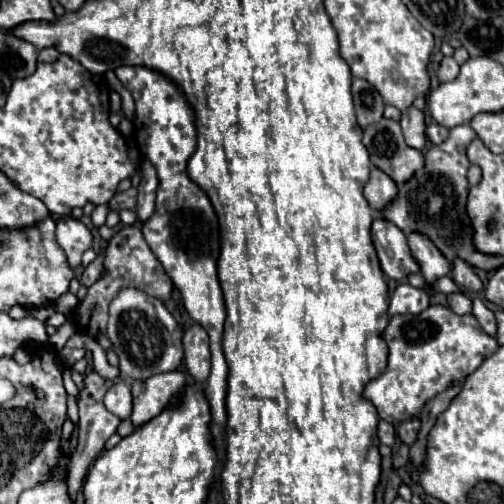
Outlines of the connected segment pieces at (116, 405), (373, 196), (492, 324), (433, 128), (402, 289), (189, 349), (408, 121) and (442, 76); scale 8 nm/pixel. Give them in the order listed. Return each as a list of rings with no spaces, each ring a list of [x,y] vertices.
[[[124,380],[116,382],[116,384],[106,392],[106,396],[104,396],[104,406],[106,406],[112,414],[116,414],[118,418],[122,418],[122,420],[130,418],[130,414],[132,414],[132,394],[130,394],[128,382],[124,382]]]
[[[372,166],[370,178],[364,186],[364,196],[366,196],[368,204],[374,210],[380,210],[380,206],[384,206],[384,202],[388,202],[388,198],[392,198],[392,194],[396,194],[396,182],[386,172]]]
[[[474,298],[472,302],[474,302],[474,316],[480,322],[480,326],[484,328],[484,332],[490,334],[490,336],[496,336],[496,316],[494,316],[494,312],[480,298]]]
[[[434,122],[434,124],[430,124],[426,128],[426,136],[428,136],[428,140],[432,144],[442,144],[448,138],[448,128],[444,128],[444,126],[440,126],[440,124]]]
[[[408,282],[398,284],[398,288],[390,296],[390,308],[388,314],[420,314],[430,306],[430,298],[426,290],[414,288]]]
[[[194,324],[184,332],[184,364],[194,382],[204,384],[210,374],[210,342],[202,326]]]
[[[410,106],[406,112],[402,112],[402,130],[404,130],[404,138],[408,142],[408,146],[422,150],[426,144],[426,136],[424,136],[424,114],[416,108]]]
[[[444,58],[444,60],[440,62],[440,68],[438,68],[436,76],[438,76],[438,80],[440,80],[440,82],[450,82],[450,80],[454,80],[454,78],[456,78],[458,70],[460,70],[460,66],[456,64],[456,60],[454,60],[454,58]]]

